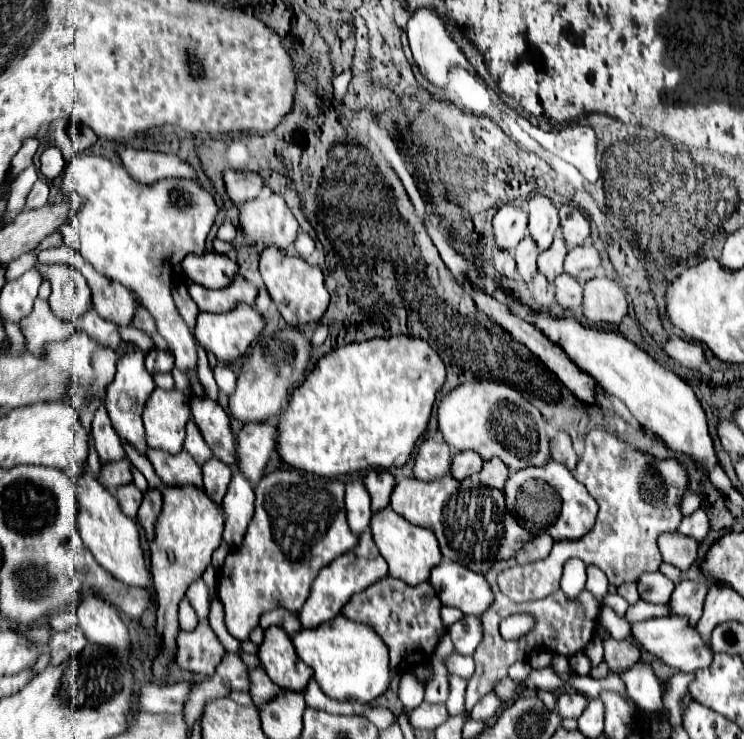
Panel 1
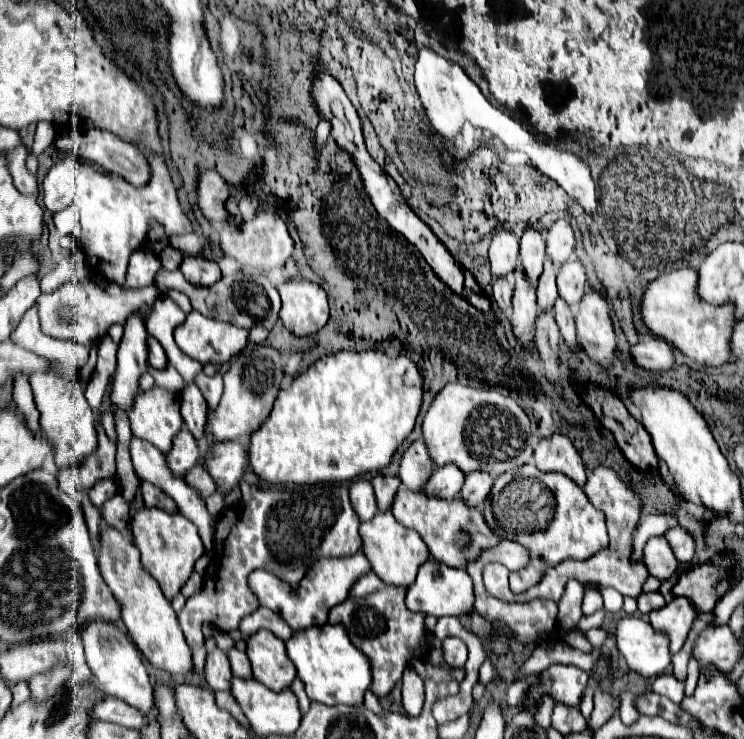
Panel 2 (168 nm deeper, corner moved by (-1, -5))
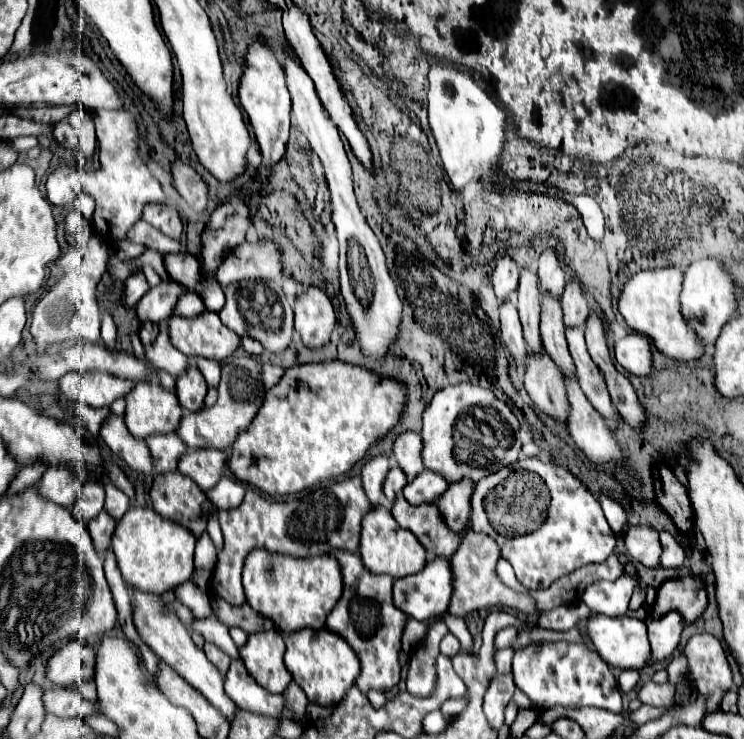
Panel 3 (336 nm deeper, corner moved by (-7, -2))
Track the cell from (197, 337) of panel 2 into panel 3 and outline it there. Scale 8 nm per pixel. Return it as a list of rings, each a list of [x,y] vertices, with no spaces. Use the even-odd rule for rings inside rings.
[[[203,311],[199,317],[171,317],[169,319],[171,343],[183,351],[187,357],[207,357],[225,359],[235,353],[241,345],[241,337],[227,329],[219,315],[213,311]]]

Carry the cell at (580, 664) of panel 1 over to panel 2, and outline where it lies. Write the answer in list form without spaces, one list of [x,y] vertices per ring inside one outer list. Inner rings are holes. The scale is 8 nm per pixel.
[[[551,666],[539,674],[537,684],[531,684],[527,688],[523,710],[539,706],[543,696],[549,696],[553,698],[553,702],[565,704],[569,708],[579,708],[587,680],[587,672],[575,666]]]

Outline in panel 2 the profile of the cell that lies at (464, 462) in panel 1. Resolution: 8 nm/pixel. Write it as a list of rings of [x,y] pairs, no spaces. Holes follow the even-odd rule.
[[[449,464],[445,468],[435,468],[431,478],[423,486],[423,492],[425,492],[425,496],[455,500],[459,496],[463,480],[465,480],[465,474],[457,468],[453,468],[453,464]]]

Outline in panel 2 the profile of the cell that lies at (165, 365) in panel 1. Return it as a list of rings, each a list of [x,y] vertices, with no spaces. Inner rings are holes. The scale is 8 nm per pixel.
[[[153,336],[147,338],[147,352],[149,352],[149,364],[157,370],[167,366],[165,360],[165,352],[161,352],[161,344],[157,344],[157,340],[153,340]]]

